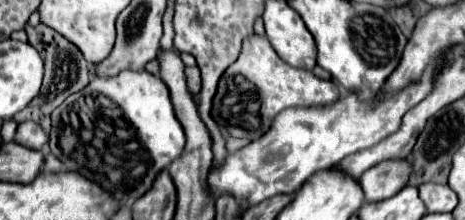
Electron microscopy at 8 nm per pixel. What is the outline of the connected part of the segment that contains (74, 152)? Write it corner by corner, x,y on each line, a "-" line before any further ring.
147,71
95,77
51,113
51,153
65,169
99,183
119,201
143,197
157,173
181,155
185,135
175,119
167,85

